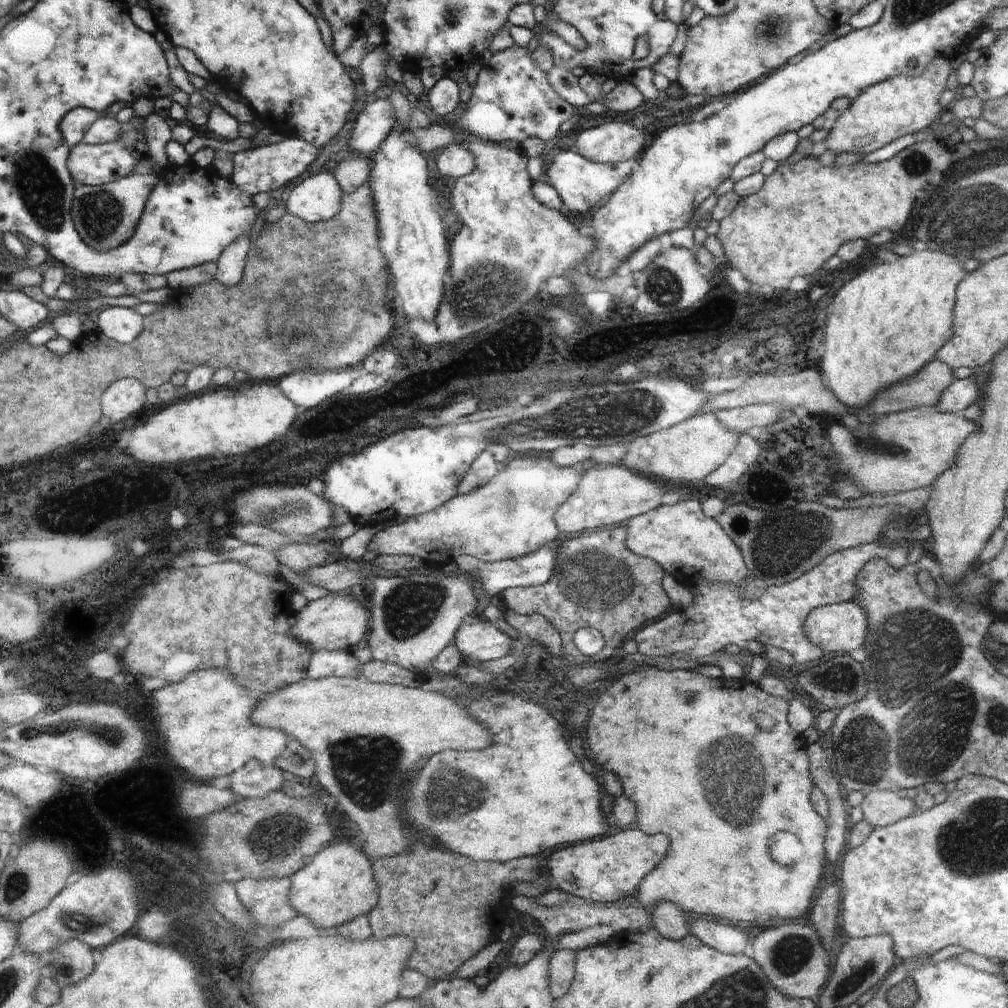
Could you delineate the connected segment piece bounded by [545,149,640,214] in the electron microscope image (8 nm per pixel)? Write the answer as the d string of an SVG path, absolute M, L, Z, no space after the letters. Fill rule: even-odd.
M556 150L553 154L553 160L545 171L549 184L559 194L564 204L564 209L569 214L591 214L596 209L596 204L608 194L614 194L626 178L635 170L640 157L636 156L634 160L630 159L623 163L595 163L587 160L575 150Z

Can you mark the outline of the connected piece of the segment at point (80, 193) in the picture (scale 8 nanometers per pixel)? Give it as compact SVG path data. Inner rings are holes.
M130 173L127 177L103 185L80 185L75 192L73 215L76 228L83 239L94 248L112 250L128 244L136 234L146 212L152 191L160 180L160 174Z

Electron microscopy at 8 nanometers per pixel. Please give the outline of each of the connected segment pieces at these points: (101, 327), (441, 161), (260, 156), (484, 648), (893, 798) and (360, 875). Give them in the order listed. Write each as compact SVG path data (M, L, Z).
M109 307L95 315L98 332L121 343L133 343L145 331L145 316L134 307Z
M454 143L444 147L444 150L437 158L436 164L440 176L457 179L470 174L474 170L475 158L471 152L468 152L468 149Z
M284 137L284 140L277 143L237 152L234 156L235 170L231 178L248 194L270 192L289 185L298 176L304 174L306 168L316 160L317 154L318 149L308 141L296 137Z
M464 621L458 630L454 646L463 658L476 662L487 662L507 655L517 644L494 624L476 621Z
M891 790L870 791L861 803L863 820L873 827L885 827L914 813L914 800L900 798Z
M357 840L338 842L330 848L324 848L319 855L302 870L289 877L291 880L290 901L295 911L309 918L314 928L330 929L340 927L344 923L356 919L360 915L368 915L379 900L379 885L372 876L372 861L365 855Z

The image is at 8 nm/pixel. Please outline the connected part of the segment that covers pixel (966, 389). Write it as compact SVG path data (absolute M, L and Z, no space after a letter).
M954 379L940 395L935 407L943 413L962 412L976 399L982 399L983 390L976 387L970 379Z

